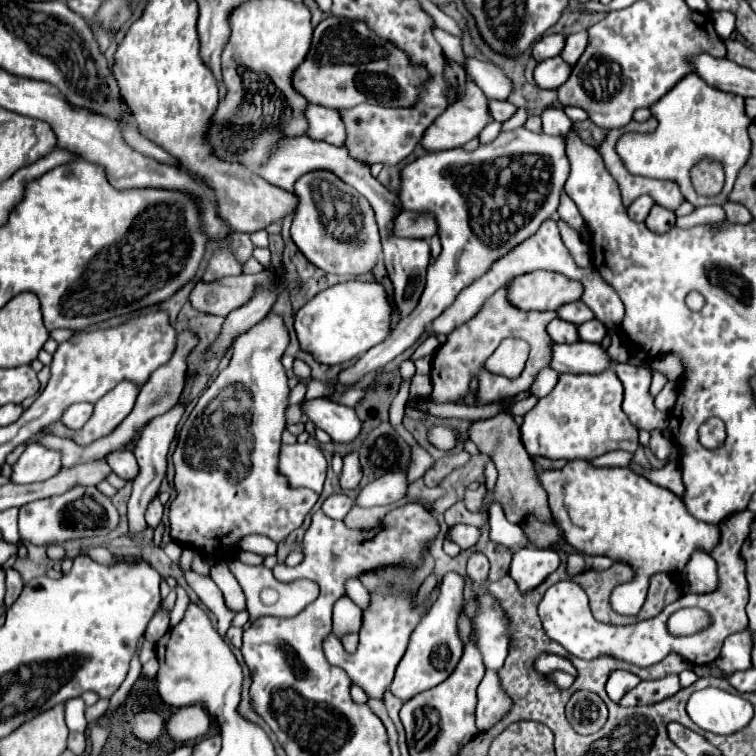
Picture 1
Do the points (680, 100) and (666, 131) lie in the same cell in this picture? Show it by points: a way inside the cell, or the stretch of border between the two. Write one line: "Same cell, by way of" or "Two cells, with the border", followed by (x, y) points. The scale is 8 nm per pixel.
Same cell, by way of (667, 116)

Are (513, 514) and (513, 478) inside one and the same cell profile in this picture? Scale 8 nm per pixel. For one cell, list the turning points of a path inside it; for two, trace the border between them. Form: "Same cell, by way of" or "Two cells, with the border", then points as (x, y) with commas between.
Same cell, by way of (518, 496)

